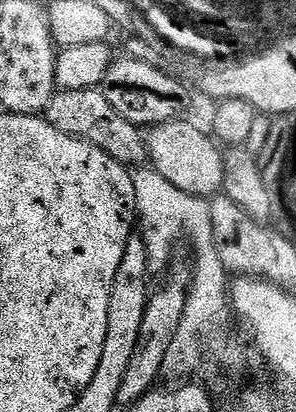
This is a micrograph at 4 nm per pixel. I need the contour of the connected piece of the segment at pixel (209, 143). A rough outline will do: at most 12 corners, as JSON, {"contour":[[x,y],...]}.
{"contour":[[158,127],[156,171],[213,198],[227,184],[222,149],[200,127]]}

